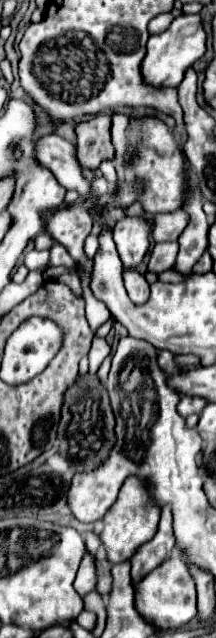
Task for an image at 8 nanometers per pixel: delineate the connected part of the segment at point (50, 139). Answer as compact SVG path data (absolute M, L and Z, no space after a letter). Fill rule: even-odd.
M46 134L36 140L36 158L42 166L52 170L56 180L66 190L76 190L82 198L90 194L90 182L84 178L82 168L74 156L74 144L58 134Z

